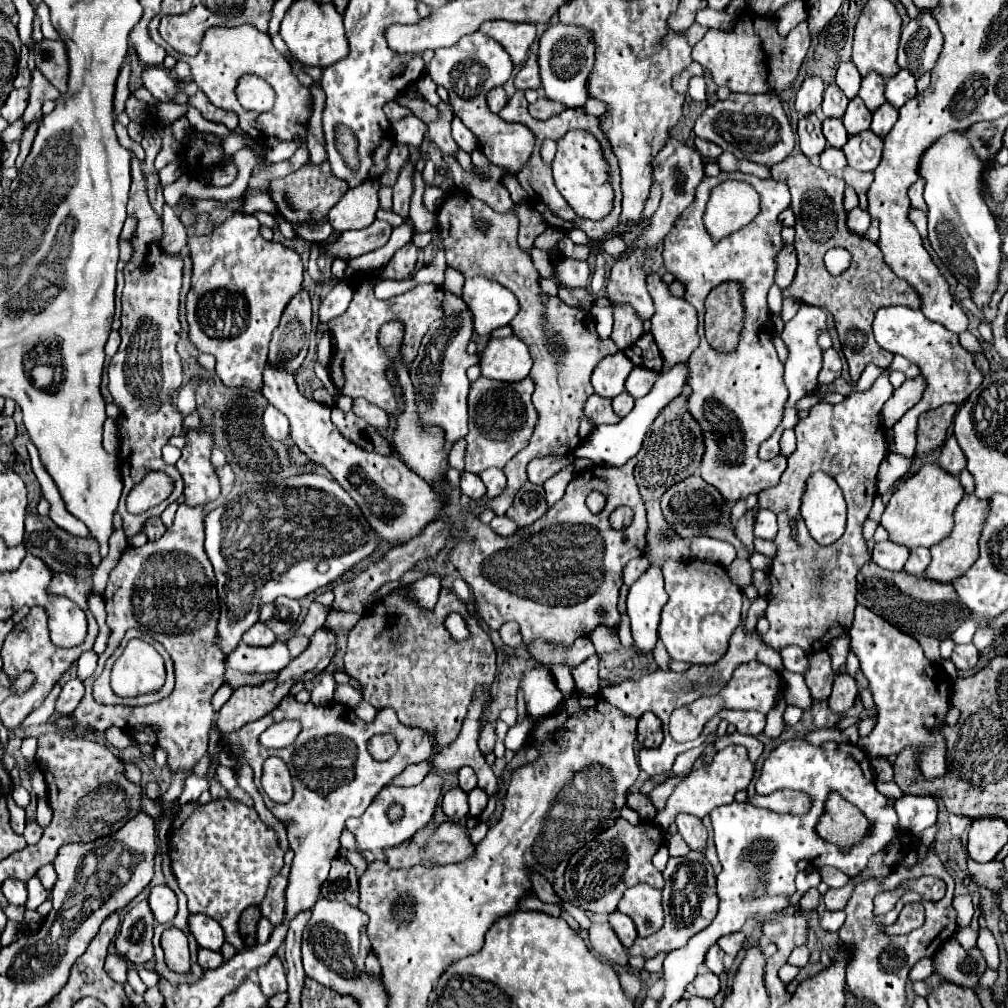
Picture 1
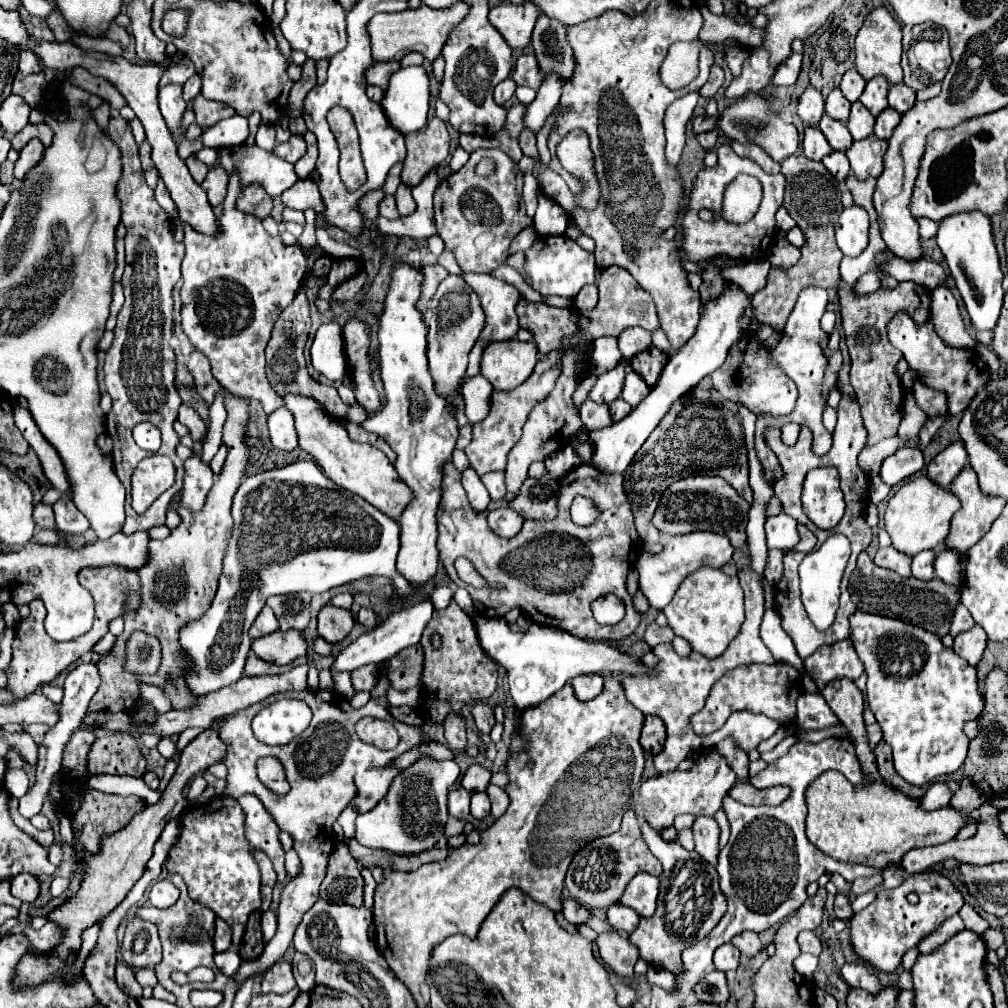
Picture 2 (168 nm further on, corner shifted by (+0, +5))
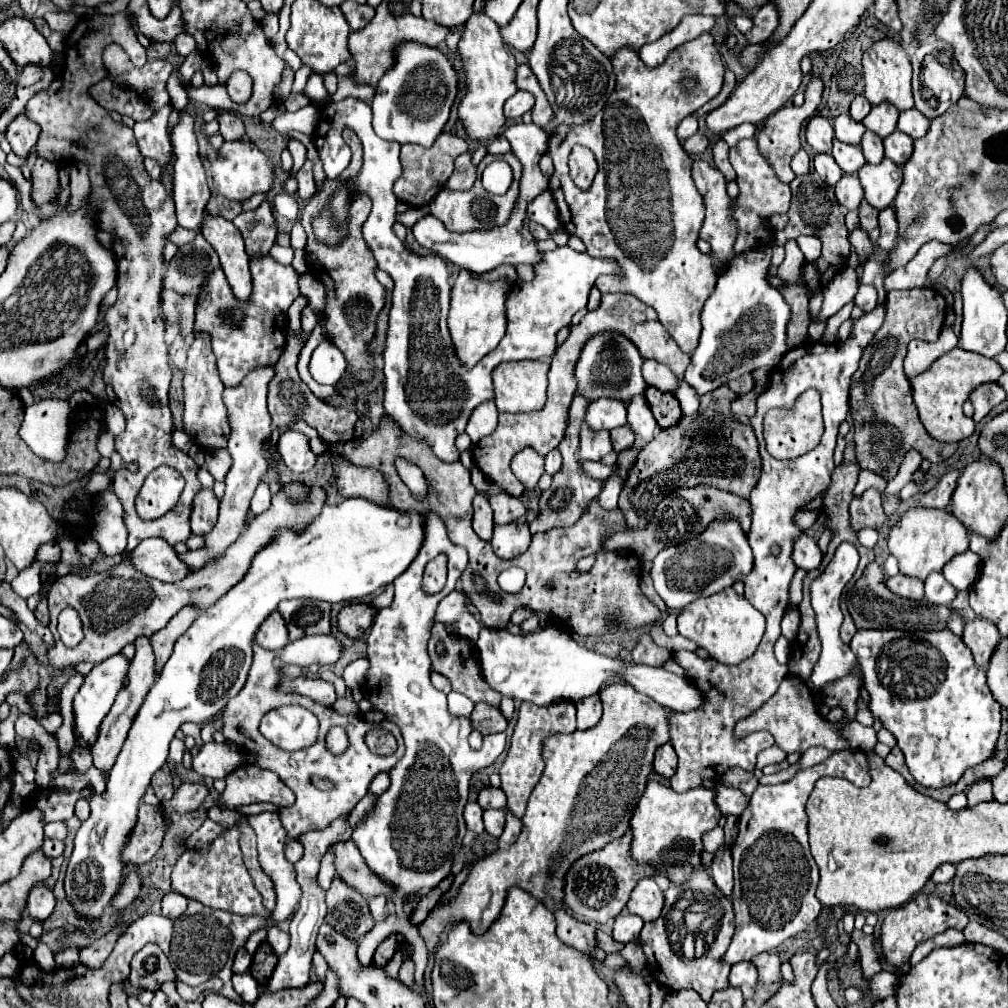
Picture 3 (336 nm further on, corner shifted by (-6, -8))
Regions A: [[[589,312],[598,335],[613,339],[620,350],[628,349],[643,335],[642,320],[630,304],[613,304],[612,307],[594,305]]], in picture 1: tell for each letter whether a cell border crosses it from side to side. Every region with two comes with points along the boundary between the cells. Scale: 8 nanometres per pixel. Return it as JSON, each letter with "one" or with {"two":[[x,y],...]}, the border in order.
{"A":{"two":[[612,307],[613,321],[610,337]]}}

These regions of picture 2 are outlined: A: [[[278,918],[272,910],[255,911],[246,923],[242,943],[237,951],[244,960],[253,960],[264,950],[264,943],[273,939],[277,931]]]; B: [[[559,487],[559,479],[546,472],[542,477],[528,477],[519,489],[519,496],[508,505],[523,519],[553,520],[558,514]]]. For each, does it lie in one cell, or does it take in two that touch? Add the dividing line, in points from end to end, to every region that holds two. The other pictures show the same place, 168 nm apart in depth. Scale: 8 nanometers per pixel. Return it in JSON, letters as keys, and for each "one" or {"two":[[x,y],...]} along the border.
{"A":{"two":[[262,911],[259,923],[264,942]]},"B":"one"}

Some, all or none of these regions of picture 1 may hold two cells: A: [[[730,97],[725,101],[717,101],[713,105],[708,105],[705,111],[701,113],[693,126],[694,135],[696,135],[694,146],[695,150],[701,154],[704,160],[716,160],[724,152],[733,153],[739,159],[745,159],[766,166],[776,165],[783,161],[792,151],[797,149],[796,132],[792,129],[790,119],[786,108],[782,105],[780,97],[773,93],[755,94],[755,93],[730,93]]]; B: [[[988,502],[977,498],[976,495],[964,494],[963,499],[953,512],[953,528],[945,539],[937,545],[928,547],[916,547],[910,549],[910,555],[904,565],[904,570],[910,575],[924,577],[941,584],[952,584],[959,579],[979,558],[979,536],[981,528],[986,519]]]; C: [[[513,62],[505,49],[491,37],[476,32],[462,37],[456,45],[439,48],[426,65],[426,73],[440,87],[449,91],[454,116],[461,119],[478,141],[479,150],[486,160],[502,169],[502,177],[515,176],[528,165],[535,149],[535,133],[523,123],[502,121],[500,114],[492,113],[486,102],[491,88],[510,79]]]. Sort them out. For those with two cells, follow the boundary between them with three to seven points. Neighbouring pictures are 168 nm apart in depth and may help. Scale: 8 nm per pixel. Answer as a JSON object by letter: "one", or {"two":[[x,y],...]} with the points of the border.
{"A":{"two":[[696,136],[717,144],[724,151]]},"B":{"two":[[930,548],[930,561],[922,575]]},"C":"one"}

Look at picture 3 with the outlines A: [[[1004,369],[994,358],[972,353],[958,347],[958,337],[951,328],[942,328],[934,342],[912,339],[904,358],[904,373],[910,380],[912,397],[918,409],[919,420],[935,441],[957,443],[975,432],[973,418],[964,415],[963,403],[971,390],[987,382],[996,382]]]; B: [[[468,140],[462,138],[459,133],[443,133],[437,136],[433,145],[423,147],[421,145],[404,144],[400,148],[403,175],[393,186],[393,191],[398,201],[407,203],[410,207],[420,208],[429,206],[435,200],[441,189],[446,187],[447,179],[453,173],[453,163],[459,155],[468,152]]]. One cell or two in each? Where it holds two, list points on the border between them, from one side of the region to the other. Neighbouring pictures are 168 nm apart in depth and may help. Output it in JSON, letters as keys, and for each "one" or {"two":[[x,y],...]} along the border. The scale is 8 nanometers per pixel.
{"A":{"two":[[957,346],[955,345],[945,352],[923,372],[920,372],[910,380]]},"B":"one"}

